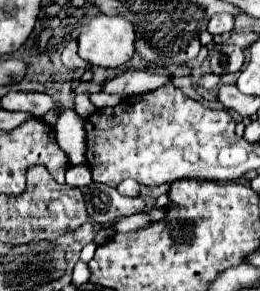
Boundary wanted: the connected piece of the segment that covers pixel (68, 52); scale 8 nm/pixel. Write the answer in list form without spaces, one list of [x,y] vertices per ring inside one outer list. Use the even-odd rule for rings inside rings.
[[[69,41],[67,47],[63,49],[61,53],[61,61],[67,69],[85,69],[89,67],[87,61],[83,61],[79,55],[77,55],[77,41]]]

